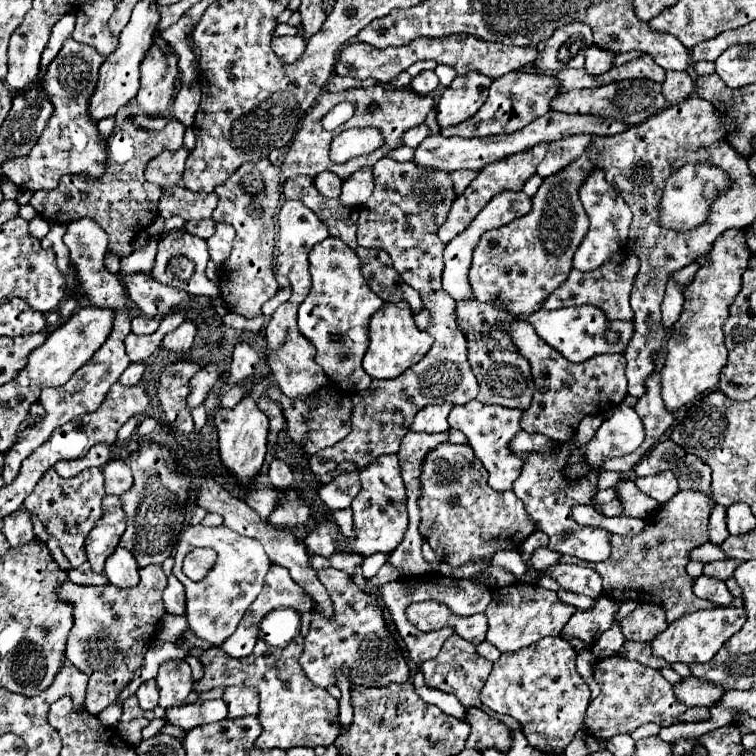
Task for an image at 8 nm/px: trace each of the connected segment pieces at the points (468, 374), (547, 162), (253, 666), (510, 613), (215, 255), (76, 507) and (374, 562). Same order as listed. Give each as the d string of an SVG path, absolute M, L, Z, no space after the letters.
M383 157L373 167L375 189L371 199L361 205L357 241L367 247L381 247L393 259L393 267L401 279L421 293L423 311L415 317L421 331L435 337L429 353L401 377L389 381L371 381L369 389L357 391L353 399L351 433L315 455L309 465L317 477L335 473L345 461L353 461L359 469L367 467L373 459L397 453L401 435L409 429L413 415L427 405L453 403L463 405L477 397L479 385L467 361L467 345L455 321L455 299L441 289L441 267L445 245L437 239L437 227L445 221L449 203L455 199L453 187L449 187L449 175L443 171L421 171L411 161L397 163Z
M569 135L565 139L553 141L547 149L545 159L539 163L537 173L541 177L547 177L559 169L563 169L567 163L571 163L575 159L575 155L581 155L585 151L585 147L595 139L597 135Z
M295 637L285 649L269 647L263 639L257 641L251 655L235 659L227 655L221 647L211 647L203 651L201 663L205 667L203 679L195 683L197 691L209 691L213 687L255 687L259 689L259 723L263 727L255 741L259 749L291 749L291 747L329 747L337 737L337 715L339 703L325 689L313 685L301 671L297 657L303 651L303 637Z
M515 581L507 587L501 587L493 593L493 599L489 607L485 609L487 621L489 621L489 631L487 631L487 641L495 645L501 653L511 653L519 651L527 645L537 643L539 639L547 635L559 635L565 623L571 619L571 615L577 609L573 605L567 605L557 599L557 595L541 585L533 583L521 583Z
M217 223L217 231L211 239L207 239L207 245L209 245L209 255L211 259L221 265L227 257L229 257L229 251L231 251L231 239L233 239L235 231L233 227L225 225L225 223Z
M51 467L39 479L39 483L33 489L33 495L29 495L25 499L23 507L29 509L31 513L35 513L41 519L47 533L53 535L61 543L61 549L63 549L65 557L71 561L71 565L79 567L87 561L85 539L87 539L89 531L93 529L93 525L103 515L103 511L101 511L101 499L103 497L105 497L105 489L103 489L101 469L93 467L93 469L81 471L79 475L75 475L71 479L63 479Z
M371 555L371 557L365 557L363 575L365 575L367 579L371 579L371 577L381 569L381 565L385 563L385 559L387 559L387 555Z

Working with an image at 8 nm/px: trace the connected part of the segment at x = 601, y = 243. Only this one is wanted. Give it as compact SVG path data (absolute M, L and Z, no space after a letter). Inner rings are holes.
M595 169L581 185L581 203L589 215L591 225L589 225L589 233L585 235L585 239L581 241L581 245L573 255L573 269L595 271L605 261L609 261L611 255L619 251L627 241L627 233L631 225L631 209L623 201L623 197L617 193L617 189L605 181L605 173L601 169Z

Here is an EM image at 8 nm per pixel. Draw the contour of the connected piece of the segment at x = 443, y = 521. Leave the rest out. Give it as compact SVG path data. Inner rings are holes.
M439 443L435 449L431 449L423 459L423 471L419 475L419 483L421 483L419 533L443 563L463 565L467 561L489 559L495 551L501 549L505 551L519 549L523 539L535 531L533 523L529 523L529 517L523 511L525 507L521 499L513 491L495 491L487 485L487 471L483 463L473 455L473 449L469 445Z

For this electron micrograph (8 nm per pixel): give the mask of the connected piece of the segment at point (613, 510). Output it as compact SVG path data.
M613 489L597 491L597 495L591 501L593 501L593 509L597 509L597 513L601 515L607 515L607 517L621 515L621 503L617 503Z

